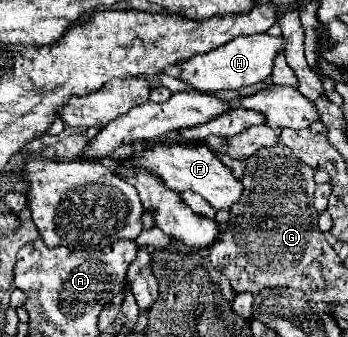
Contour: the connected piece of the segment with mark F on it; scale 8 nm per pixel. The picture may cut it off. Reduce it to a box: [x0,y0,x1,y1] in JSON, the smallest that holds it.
[123,145,243,211]

